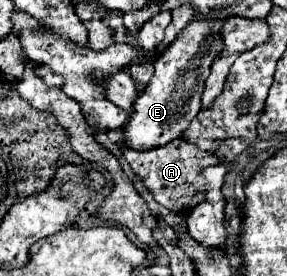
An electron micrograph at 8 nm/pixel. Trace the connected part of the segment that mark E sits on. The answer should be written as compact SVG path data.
M195 16L179 34L179 40L175 40L175 44L171 44L171 48L167 48L167 52L155 60L155 74L145 92L141 92L141 96L135 100L133 114L125 124L123 144L127 148L153 150L169 144L171 140L183 138L183 132L199 114L199 96L203 94L203 84L209 76L215 56L219 56L219 44L223 42L219 40L219 24L223 24L223 20L223 16L219 20Z

